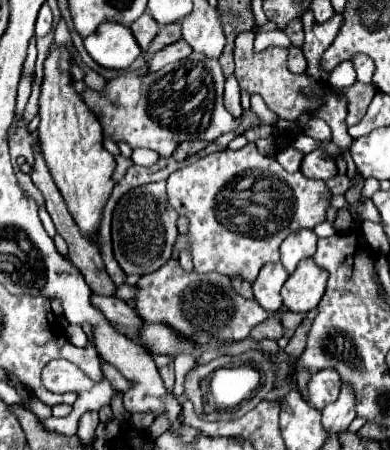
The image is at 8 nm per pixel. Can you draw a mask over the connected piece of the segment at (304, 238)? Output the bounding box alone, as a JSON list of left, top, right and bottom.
[281,230,317,274]

